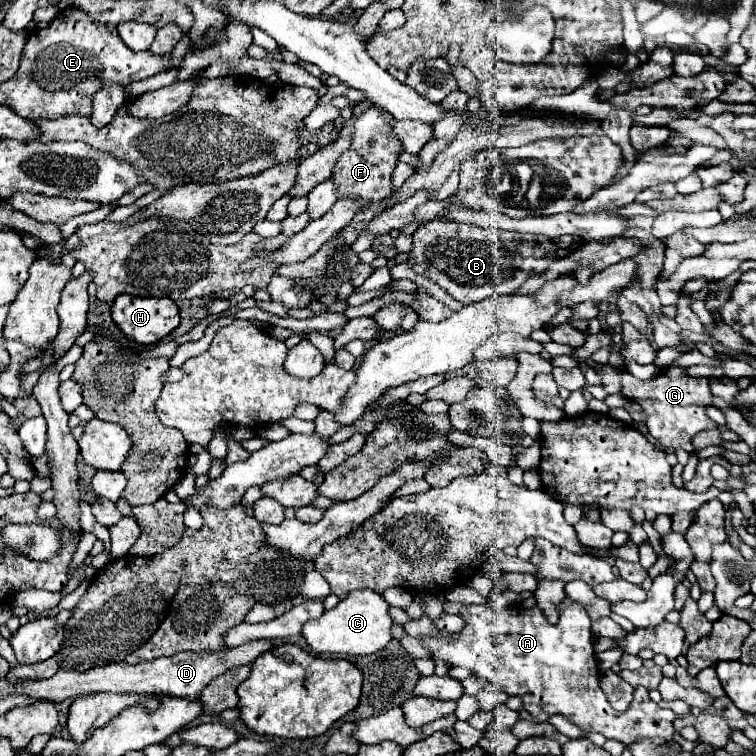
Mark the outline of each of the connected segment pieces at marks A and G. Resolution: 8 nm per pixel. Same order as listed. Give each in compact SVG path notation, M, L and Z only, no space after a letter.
M569 597L563 599L557 625L551 625L539 607L525 609L521 605L507 609L465 605L459 615L465 621L465 627L459 633L449 633L447 637L421 637L421 641L433 659L471 669L473 675L461 682L465 694L477 696L489 683L501 687L507 695L521 697L523 709L537 723L543 723L553 715L563 715L577 727L601 733L607 739L617 739L627 747L643 737L673 741L673 711L661 709L651 701L645 687L635 689L633 703L627 711L621 713L611 709L599 687L591 619L585 613L585 607L577 605L577 601L569 601Z
M671 367L671 371L663 371L649 381L641 381L641 379L633 377L631 373L623 371L621 373L621 393L625 399L633 399L643 407L643 411L647 415L645 425L647 425L649 433L657 441L661 441L663 447L667 447L667 449L671 447L671 449L683 449L687 453L693 453L693 445L689 445L689 437L697 435L703 429L717 427L705 415L705 407L711 405L711 399L713 399L709 381L687 377L685 369Z

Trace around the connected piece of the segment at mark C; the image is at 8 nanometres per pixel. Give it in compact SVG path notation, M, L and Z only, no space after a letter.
M355 591L349 593L337 607L323 611L319 619L311 619L303 625L301 635L315 653L349 653L349 655L369 655L381 651L391 641L391 617L389 605L383 595L375 591Z

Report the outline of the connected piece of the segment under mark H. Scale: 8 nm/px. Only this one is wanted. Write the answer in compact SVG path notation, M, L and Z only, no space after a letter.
M119 295L113 305L111 305L111 317L115 325L121 329L121 333L139 343L139 345L151 345L167 337L173 329L179 325L179 307L169 301L167 297L163 299L153 299L153 297L133 297L133 295Z

